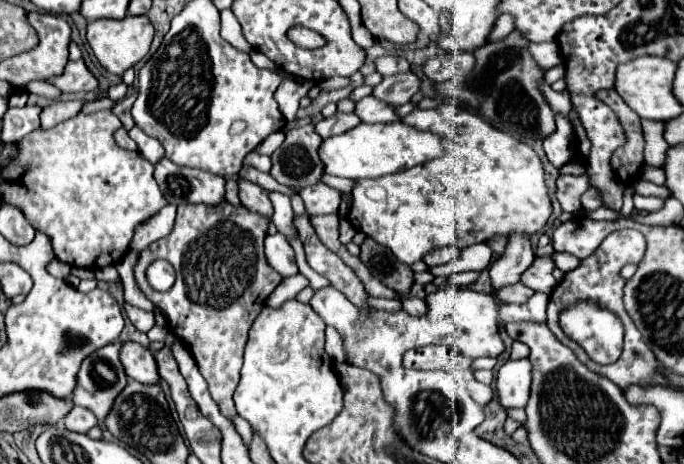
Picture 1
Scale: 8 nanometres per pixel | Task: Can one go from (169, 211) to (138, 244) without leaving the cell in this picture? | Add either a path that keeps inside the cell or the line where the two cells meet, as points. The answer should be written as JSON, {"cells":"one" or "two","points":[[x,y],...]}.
{"cells":"one","points":[[144,233]]}

